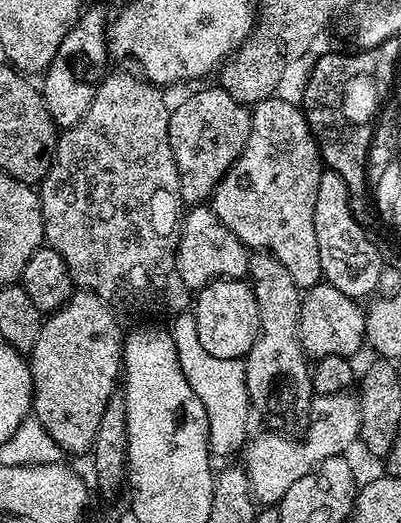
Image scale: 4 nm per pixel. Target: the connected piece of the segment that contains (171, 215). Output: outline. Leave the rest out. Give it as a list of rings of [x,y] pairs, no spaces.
[[[116,72],[113,76],[111,76],[111,74],[105,75],[103,79],[101,79],[100,85],[96,87],[94,102],[90,102],[90,110],[86,110],[86,114],[82,114],[82,118],[73,128],[63,129],[63,131],[59,133],[56,141],[56,153],[52,156],[50,170],[46,174],[46,178],[40,181],[38,185],[38,191],[40,193],[40,209],[44,215],[44,238],[47,247],[58,250],[58,254],[62,254],[62,258],[70,270],[73,281],[75,281],[83,291],[98,294],[98,298],[102,298],[117,313],[123,314],[123,312],[129,312],[132,316],[168,316],[167,318],[175,318],[189,311],[190,289],[186,286],[186,282],[182,282],[182,278],[176,269],[176,235],[182,223],[182,201],[180,198],[180,187],[178,186],[178,166],[174,162],[174,150],[170,150],[170,134],[168,133],[168,114],[170,111],[170,104],[167,104],[167,102],[164,101],[163,94],[159,92],[161,89],[157,87],[157,85],[149,84],[148,81],[144,79],[143,75],[135,75],[136,76],[127,76],[124,72]]]

